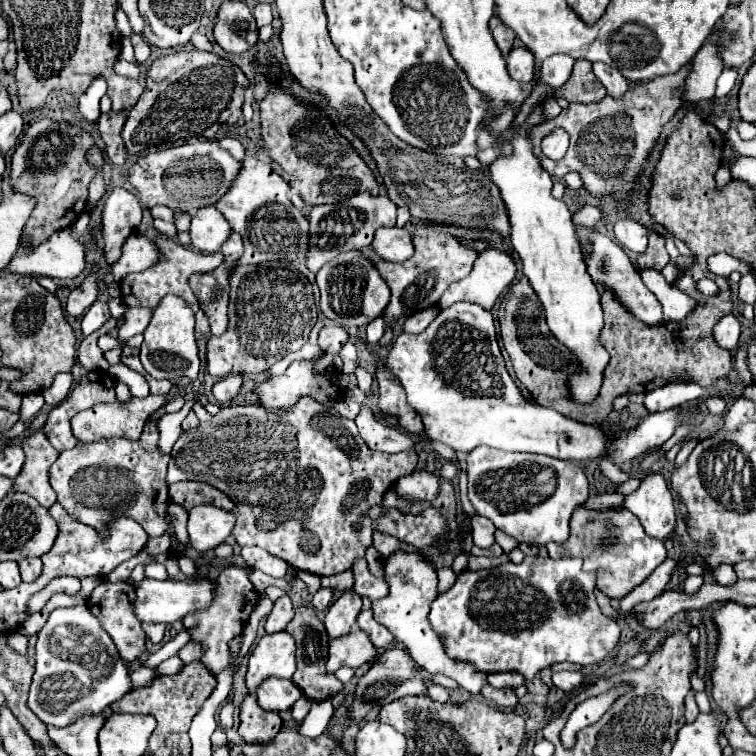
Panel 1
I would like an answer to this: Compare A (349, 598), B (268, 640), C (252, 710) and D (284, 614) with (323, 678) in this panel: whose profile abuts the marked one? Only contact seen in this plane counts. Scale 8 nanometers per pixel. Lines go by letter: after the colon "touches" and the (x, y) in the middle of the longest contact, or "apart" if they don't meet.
A: touches (325, 627)
B: touches (296, 652)
C: apart
D: touches (290, 620)

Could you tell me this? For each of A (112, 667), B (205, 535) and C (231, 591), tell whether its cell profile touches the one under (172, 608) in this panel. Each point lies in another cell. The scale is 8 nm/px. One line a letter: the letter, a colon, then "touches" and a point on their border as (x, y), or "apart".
A: apart
B: apart
C: touches (211, 603)

